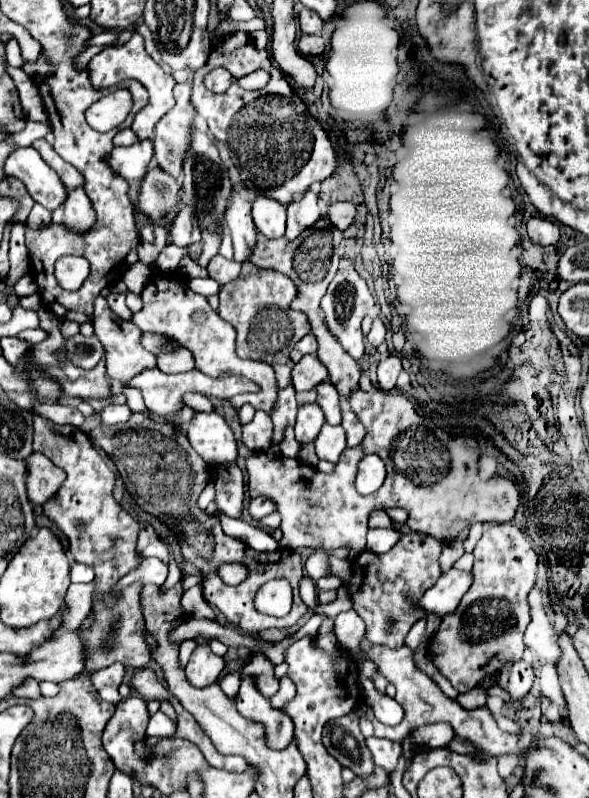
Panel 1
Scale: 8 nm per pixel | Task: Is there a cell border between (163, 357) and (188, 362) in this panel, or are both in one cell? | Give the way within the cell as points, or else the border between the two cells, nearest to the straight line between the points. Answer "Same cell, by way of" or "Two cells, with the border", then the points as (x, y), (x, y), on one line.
Same cell, by way of (175, 361)

